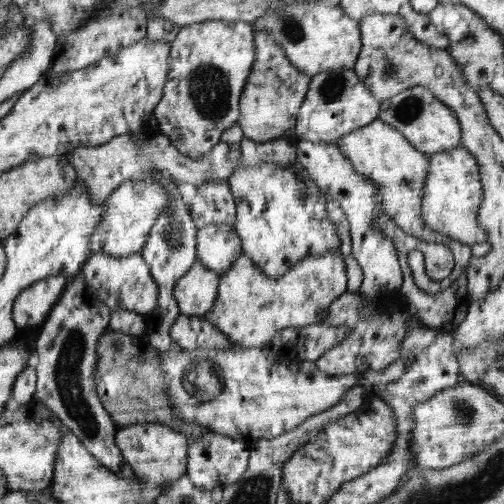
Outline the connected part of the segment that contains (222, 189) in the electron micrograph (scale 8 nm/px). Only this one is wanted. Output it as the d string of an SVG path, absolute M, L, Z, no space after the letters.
M206 181L197 188L190 210L196 228L235 223L237 208L229 181Z

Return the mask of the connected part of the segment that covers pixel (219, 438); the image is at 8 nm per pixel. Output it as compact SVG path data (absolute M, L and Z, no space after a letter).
M218 433L189 438L187 475L195 486L209 490L214 502L221 502L224 488L238 482L246 472L252 447L253 444L249 442L236 441Z

